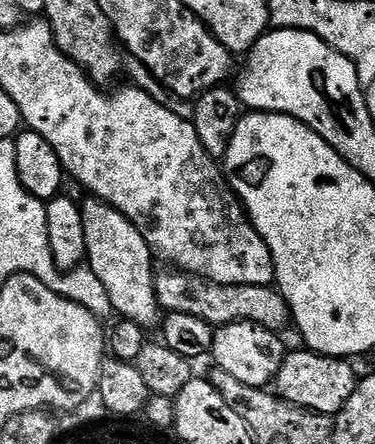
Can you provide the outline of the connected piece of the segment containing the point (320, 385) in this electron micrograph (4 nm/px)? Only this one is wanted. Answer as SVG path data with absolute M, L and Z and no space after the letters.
M300 349L286 354L275 380L276 394L297 407L317 411L321 415L337 416L347 405L351 393L355 393L359 372L345 357L319 355L316 351Z

